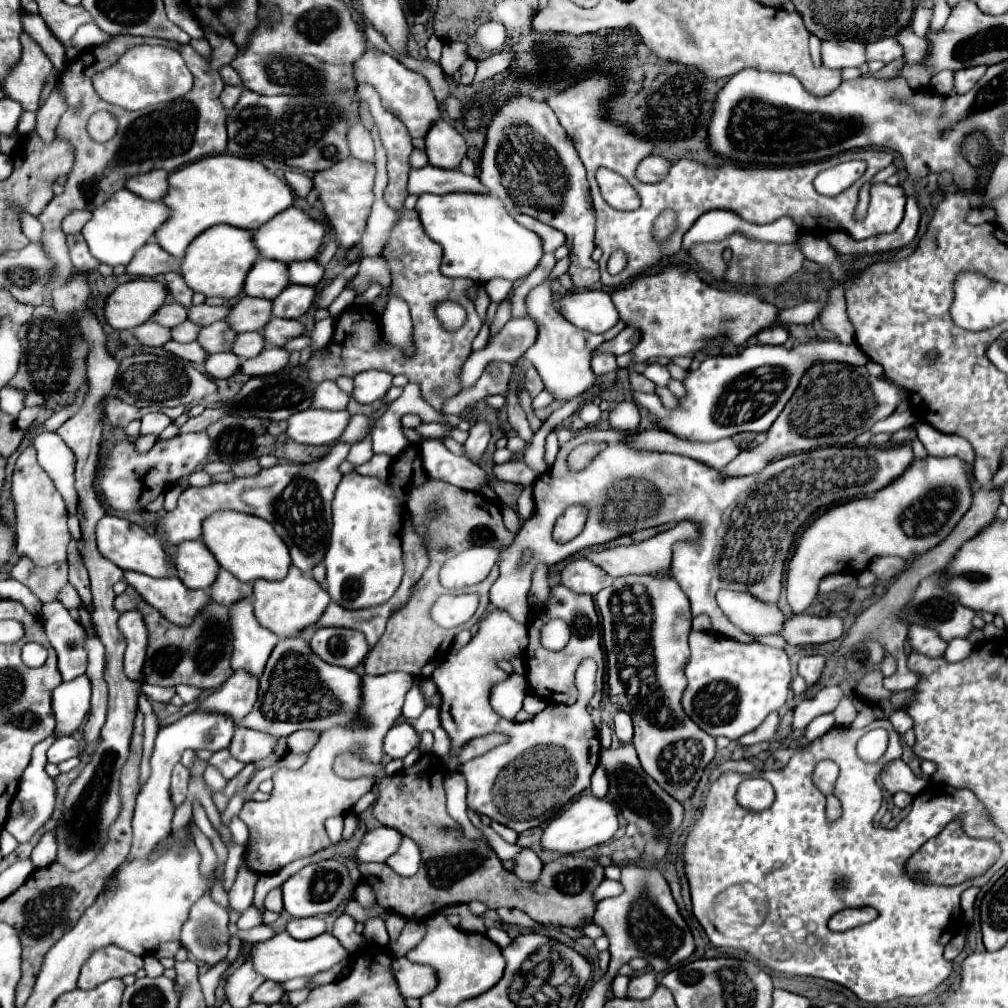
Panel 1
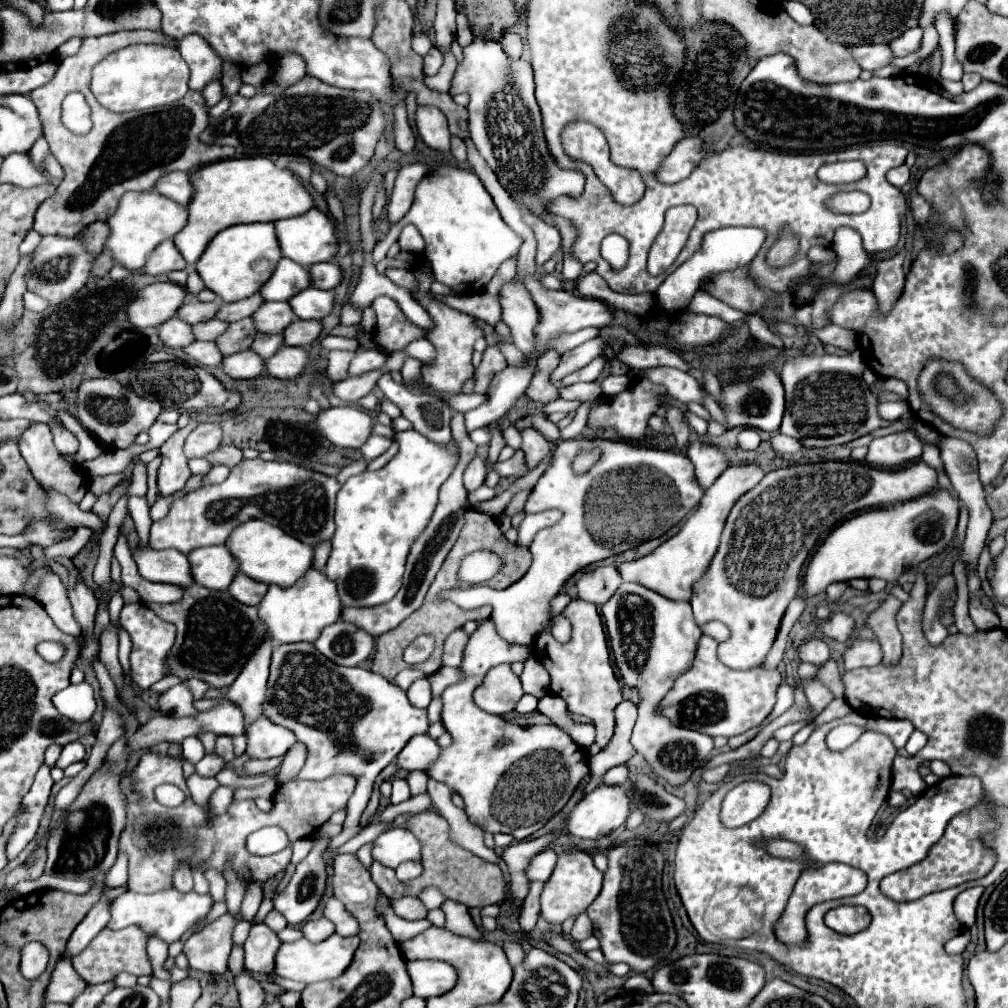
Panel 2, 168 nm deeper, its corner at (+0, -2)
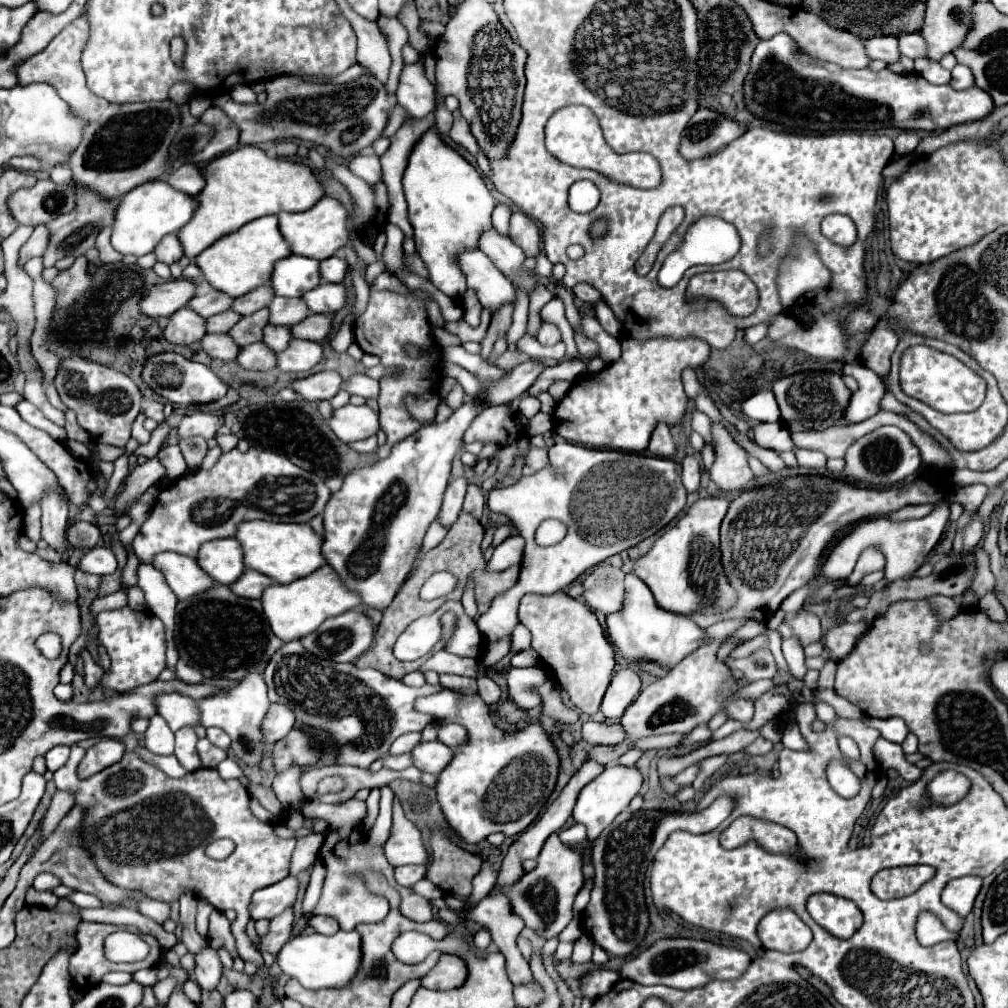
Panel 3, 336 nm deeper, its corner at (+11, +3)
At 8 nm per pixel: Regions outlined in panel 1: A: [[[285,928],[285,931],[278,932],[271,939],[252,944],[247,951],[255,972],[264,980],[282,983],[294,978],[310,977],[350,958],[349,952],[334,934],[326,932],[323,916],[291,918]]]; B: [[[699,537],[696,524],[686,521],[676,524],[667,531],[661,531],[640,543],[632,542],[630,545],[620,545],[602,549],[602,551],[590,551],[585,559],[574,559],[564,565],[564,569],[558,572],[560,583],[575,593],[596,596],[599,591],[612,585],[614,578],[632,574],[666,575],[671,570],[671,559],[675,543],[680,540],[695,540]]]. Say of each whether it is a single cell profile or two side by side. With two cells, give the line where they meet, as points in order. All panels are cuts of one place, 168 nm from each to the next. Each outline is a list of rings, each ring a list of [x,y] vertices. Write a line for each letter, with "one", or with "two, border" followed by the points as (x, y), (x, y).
A: two, border (285, 931), (299, 939), (312, 938), (325, 932)
B: two, border (585, 558), (598, 565), (613, 578)

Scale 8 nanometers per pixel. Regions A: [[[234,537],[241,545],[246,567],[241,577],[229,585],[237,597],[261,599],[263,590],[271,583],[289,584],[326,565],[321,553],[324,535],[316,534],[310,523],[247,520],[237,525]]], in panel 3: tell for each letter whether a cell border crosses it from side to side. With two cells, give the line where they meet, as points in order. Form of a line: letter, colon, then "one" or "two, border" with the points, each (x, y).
A: two, border (246, 569), (255, 569), (267, 575), (274, 582)

